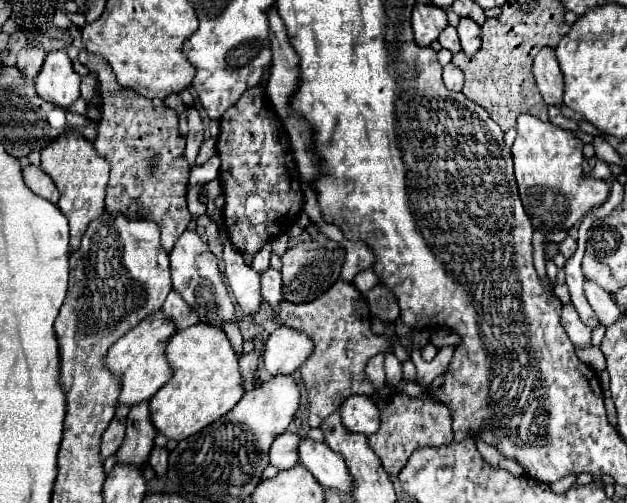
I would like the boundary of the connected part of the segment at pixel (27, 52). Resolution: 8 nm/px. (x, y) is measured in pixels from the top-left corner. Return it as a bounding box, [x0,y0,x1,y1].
[18,47,44,79]

